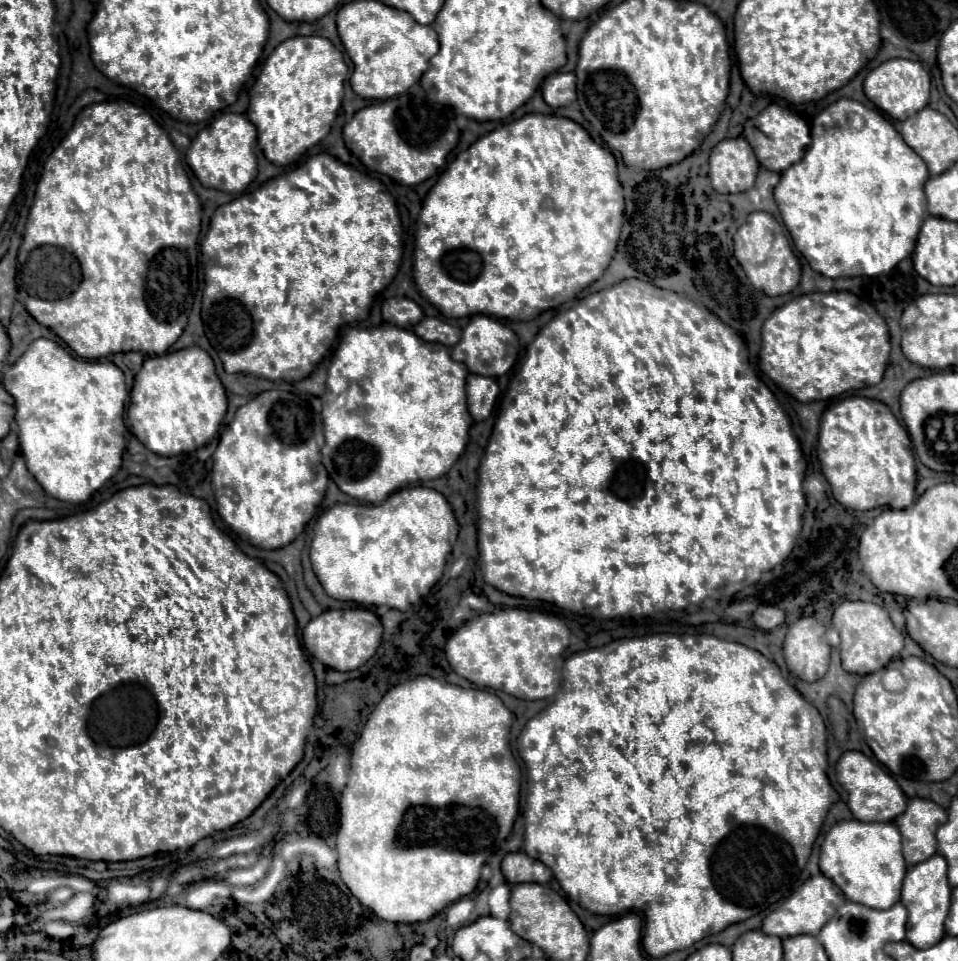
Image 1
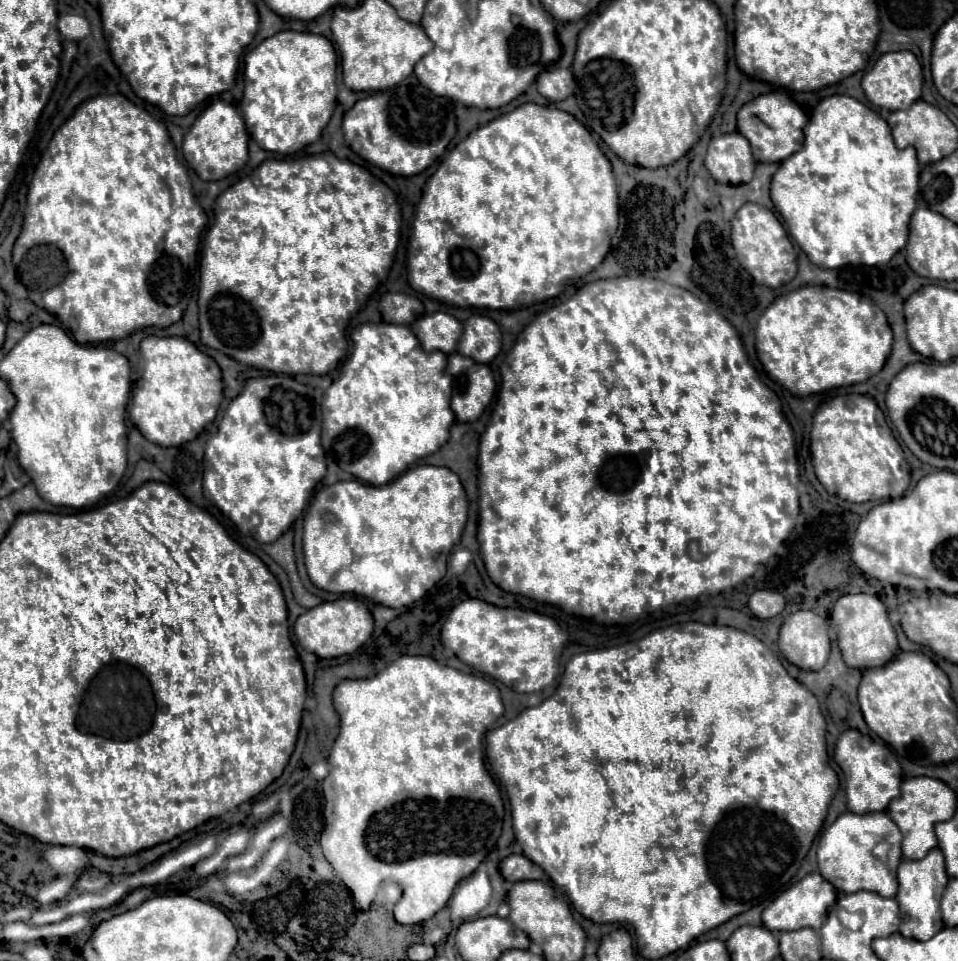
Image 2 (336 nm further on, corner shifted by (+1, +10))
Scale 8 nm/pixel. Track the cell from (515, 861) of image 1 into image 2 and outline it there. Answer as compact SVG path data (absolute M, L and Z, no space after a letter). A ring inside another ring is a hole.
M508 855L506 859L502 859L500 873L508 883L544 877L544 871L524 855Z

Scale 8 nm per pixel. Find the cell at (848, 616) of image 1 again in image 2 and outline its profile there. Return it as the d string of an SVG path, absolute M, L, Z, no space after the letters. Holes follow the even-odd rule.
M866 593L842 595L834 605L832 623L838 627L838 647L848 667L854 669L880 667L888 663L898 651L898 641L896 641L894 627L888 619L888 611L884 603L874 595L866 595Z

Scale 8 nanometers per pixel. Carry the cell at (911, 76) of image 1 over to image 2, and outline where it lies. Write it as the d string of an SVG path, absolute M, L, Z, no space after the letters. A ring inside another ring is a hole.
M894 51L884 53L874 67L862 77L862 89L868 97L868 101L876 107L888 109L888 111L900 111L908 109L916 99L922 95L922 67L914 53L910 51Z

